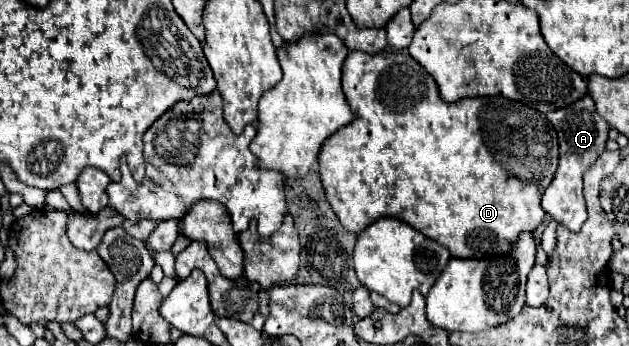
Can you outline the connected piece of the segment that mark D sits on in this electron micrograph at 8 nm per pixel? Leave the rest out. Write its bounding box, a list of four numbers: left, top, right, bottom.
[319,52,559,260]

